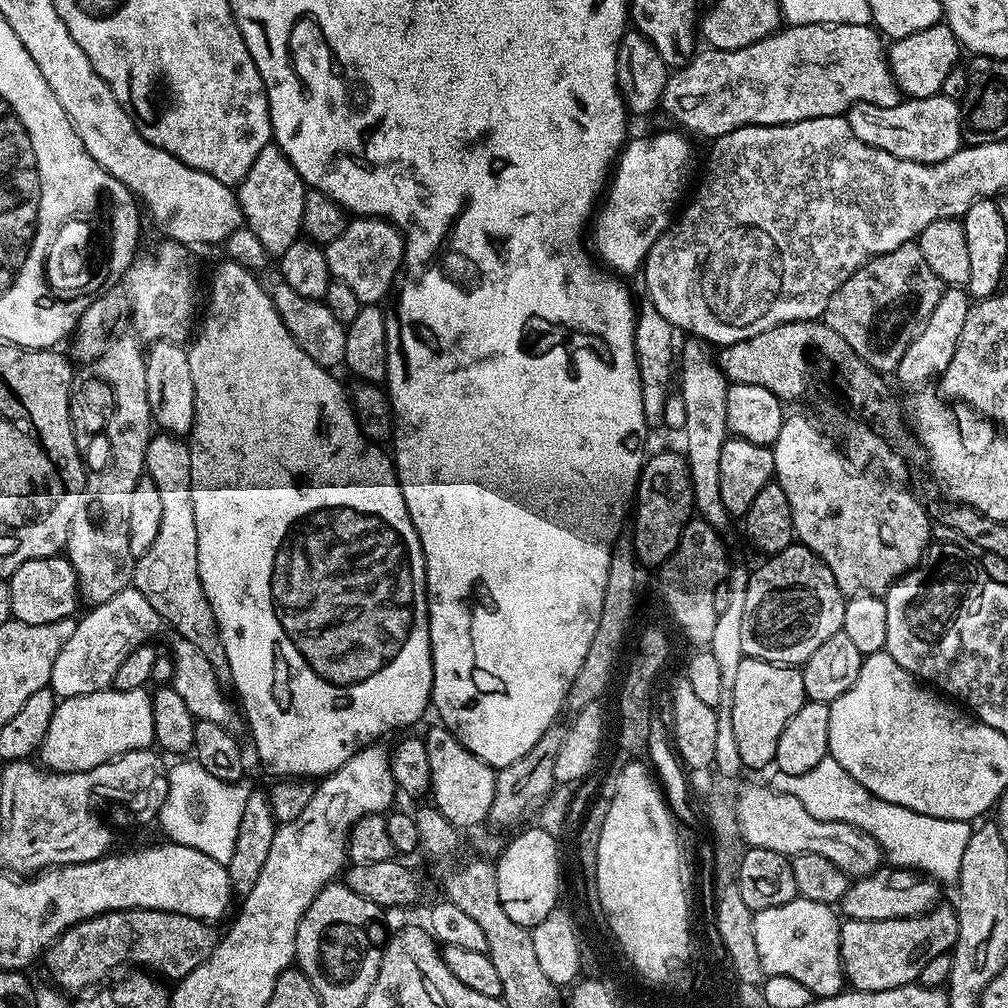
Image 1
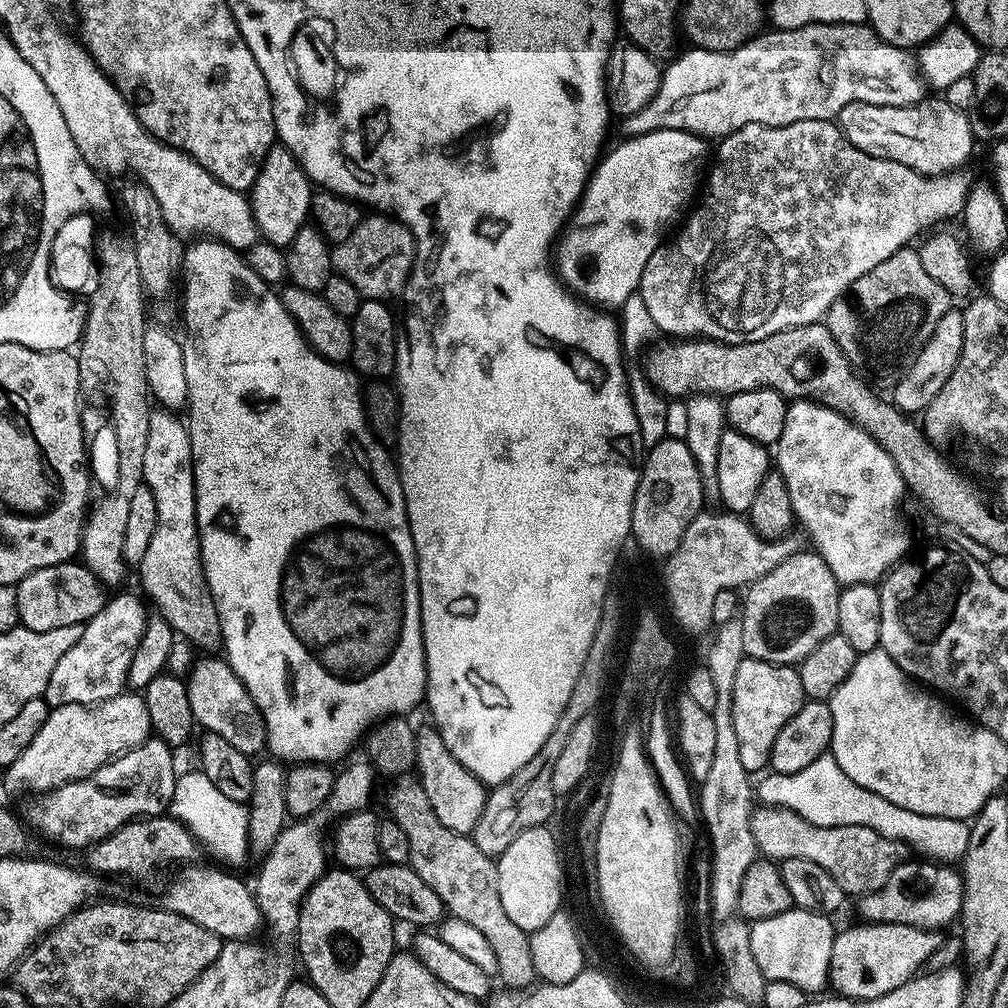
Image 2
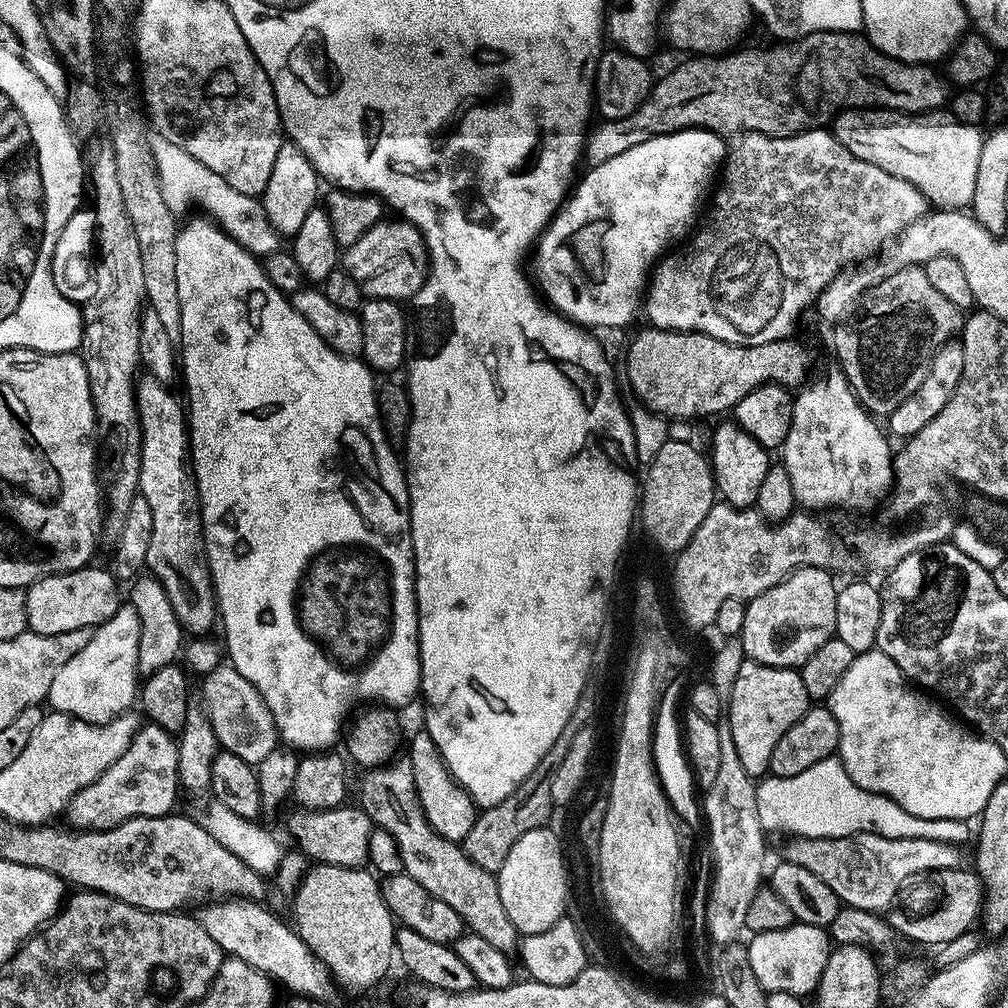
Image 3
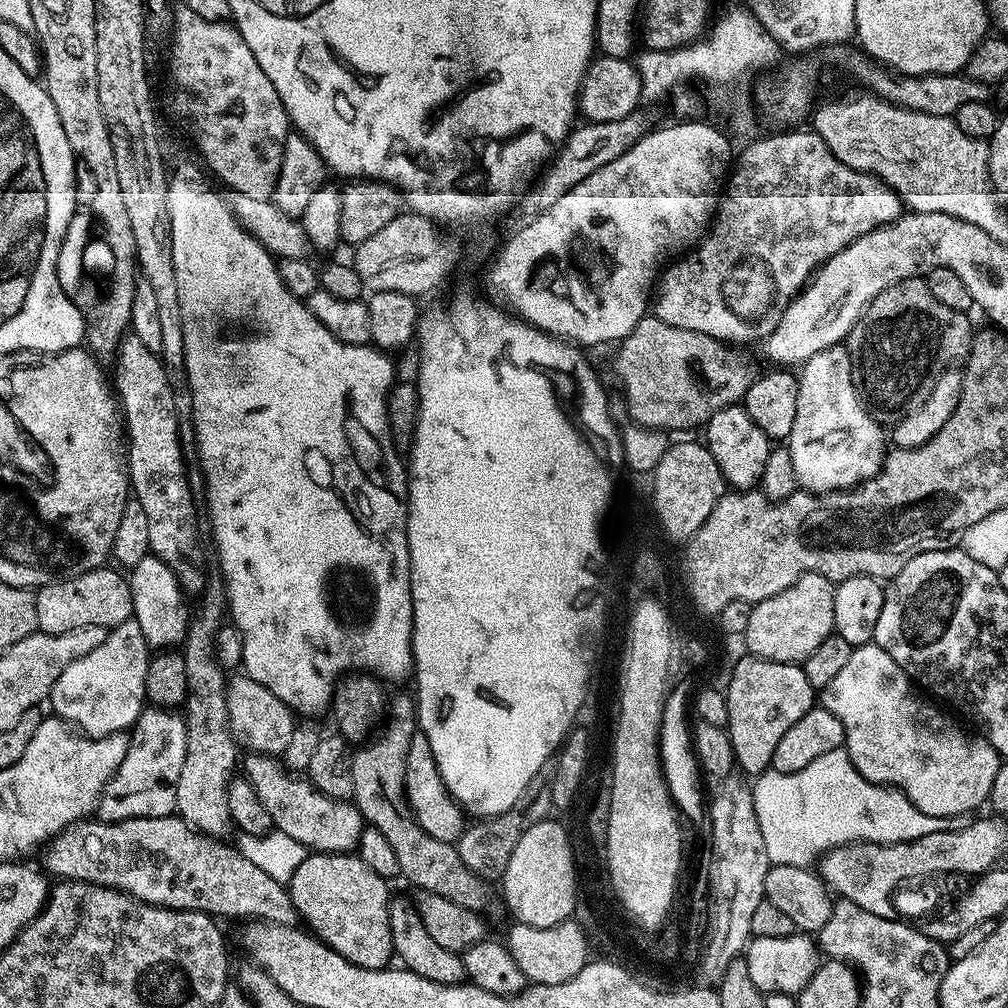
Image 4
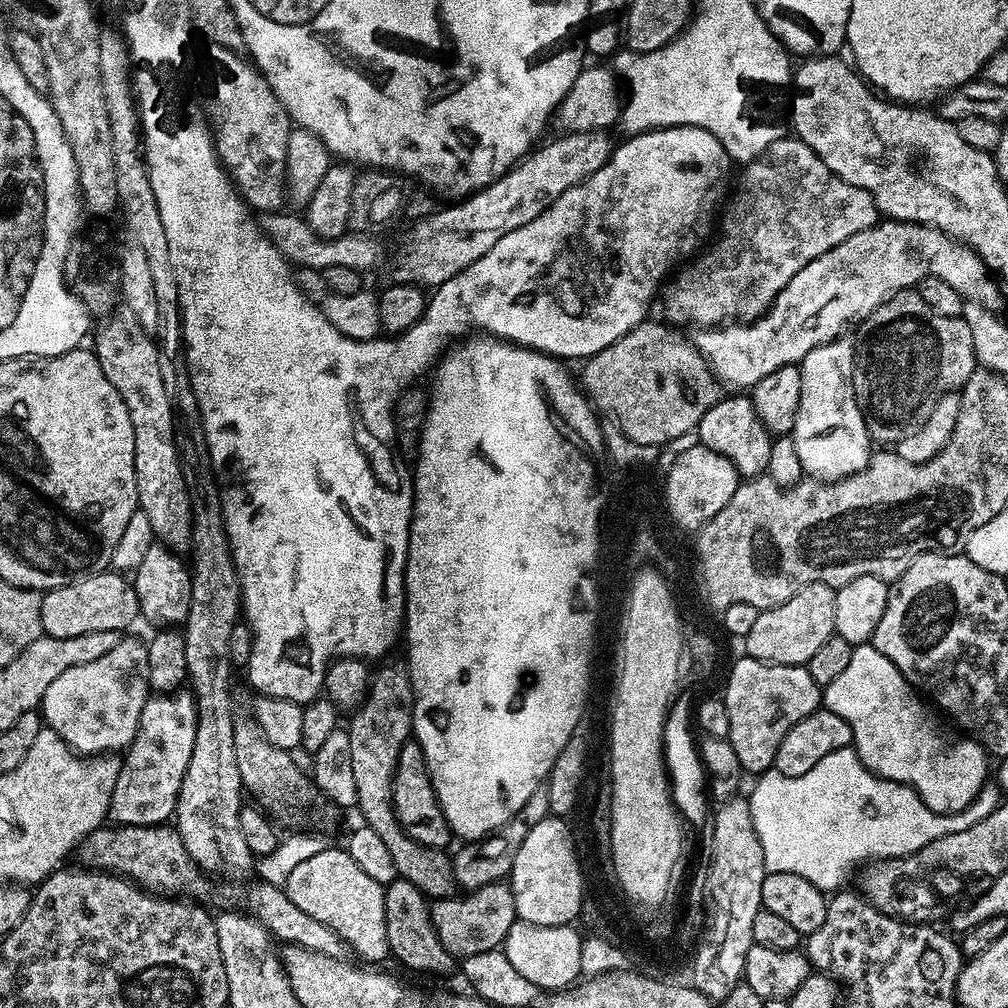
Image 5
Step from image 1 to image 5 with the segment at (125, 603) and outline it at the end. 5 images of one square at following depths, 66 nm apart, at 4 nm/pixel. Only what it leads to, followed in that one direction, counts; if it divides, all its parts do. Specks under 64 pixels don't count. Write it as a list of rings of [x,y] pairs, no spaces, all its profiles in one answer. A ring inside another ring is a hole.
[[[125,635],[102,658],[94,662],[86,662],[86,666],[70,666],[59,678],[54,678],[44,695],[42,720],[69,744],[73,752],[84,756],[97,754],[116,754],[127,749],[138,730],[139,715],[143,704],[150,697],[148,686],[148,646],[142,639]]]

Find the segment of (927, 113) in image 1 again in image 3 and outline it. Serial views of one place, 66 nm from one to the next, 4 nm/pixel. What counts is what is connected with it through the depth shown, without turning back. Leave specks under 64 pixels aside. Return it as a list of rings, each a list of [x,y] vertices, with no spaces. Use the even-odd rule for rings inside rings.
[[[860,106],[835,117],[838,142],[854,158],[874,162],[890,174],[910,182],[933,205],[944,210],[964,210],[974,198],[978,158],[985,133],[975,124],[964,124],[951,114],[909,114],[887,108]]]

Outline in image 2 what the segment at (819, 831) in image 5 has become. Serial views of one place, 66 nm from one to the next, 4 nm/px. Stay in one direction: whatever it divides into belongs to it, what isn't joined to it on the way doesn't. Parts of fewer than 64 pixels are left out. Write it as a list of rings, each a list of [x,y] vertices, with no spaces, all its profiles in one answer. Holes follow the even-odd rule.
[[[830,754],[810,762],[810,766],[806,766],[806,770],[798,770],[798,774],[772,772],[764,778],[765,780],[761,784],[759,781],[758,784],[758,800],[761,805],[788,808],[806,818],[806,822],[813,823],[814,826],[872,827],[878,834],[888,839],[903,841],[913,849],[921,848],[922,851],[929,852],[933,856],[929,857],[936,862],[959,861],[968,845],[969,825],[965,821],[939,820],[936,816],[914,814],[914,810],[902,810],[894,806],[894,802],[886,802],[886,798],[846,778],[842,766],[838,766],[838,762]]]

